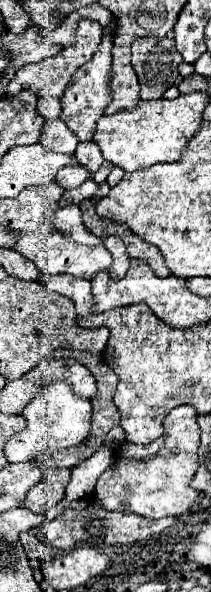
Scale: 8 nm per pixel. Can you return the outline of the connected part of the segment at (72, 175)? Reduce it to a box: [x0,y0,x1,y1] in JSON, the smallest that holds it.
[56,164,90,190]

